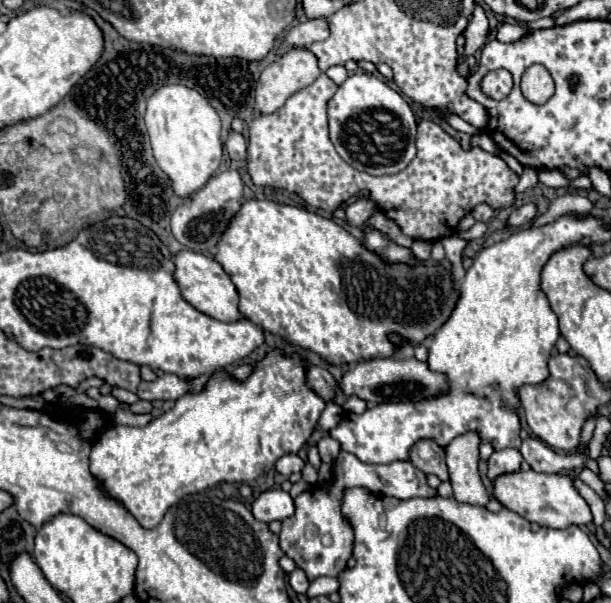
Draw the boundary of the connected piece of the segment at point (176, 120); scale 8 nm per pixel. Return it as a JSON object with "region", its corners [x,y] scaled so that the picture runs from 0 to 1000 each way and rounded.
{"region":[[[272,139],[242,163],[236,199],[259,275],[282,299],[282,312],[288,312],[291,325],[314,325],[360,275],[360,192],[324,149],[301,139]]]}

